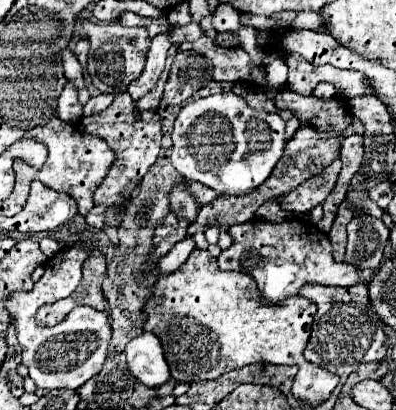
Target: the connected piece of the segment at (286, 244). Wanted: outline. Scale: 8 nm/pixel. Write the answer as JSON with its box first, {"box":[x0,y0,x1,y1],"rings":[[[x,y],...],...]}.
{"box":[220,219,360,303],"rings":[[[252,219],[244,225],[232,225],[230,235],[234,237],[234,243],[220,253],[220,269],[252,275],[262,297],[270,299],[270,303],[280,303],[286,297],[296,295],[306,283],[350,287],[360,281],[354,265],[334,261],[328,235],[304,219],[290,219],[282,223]]]}

